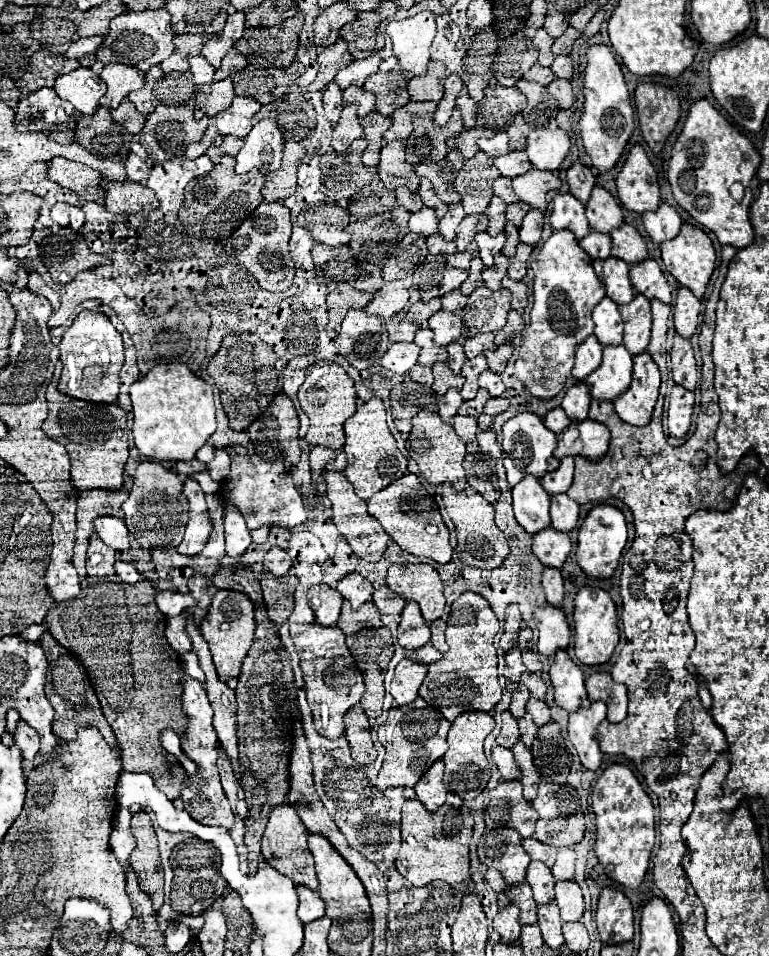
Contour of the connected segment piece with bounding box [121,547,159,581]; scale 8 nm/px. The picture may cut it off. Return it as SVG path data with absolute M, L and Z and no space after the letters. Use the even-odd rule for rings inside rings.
M133 547L133 549L125 551L125 553L121 553L121 559L133 564L139 573L143 573L145 579L152 581L159 579L155 572L155 565L153 565L153 561L151 561L151 551L149 549Z

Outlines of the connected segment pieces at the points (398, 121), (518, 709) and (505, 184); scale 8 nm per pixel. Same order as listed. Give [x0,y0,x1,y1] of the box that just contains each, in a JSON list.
[[383,101,437,141],[509,683,529,719],[495,177,519,203]]

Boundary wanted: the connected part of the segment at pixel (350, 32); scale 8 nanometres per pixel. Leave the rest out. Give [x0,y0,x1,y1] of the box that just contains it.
[343,1,397,61]

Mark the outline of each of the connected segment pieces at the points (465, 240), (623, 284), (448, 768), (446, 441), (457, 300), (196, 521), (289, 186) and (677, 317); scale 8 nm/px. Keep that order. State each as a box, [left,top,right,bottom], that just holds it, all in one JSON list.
[[457,213,487,251],[593,257,635,303],[443,711,495,799],[407,411,467,491],[441,289,467,313],[177,479,213,555],[263,143,307,201],[673,287,701,339]]

